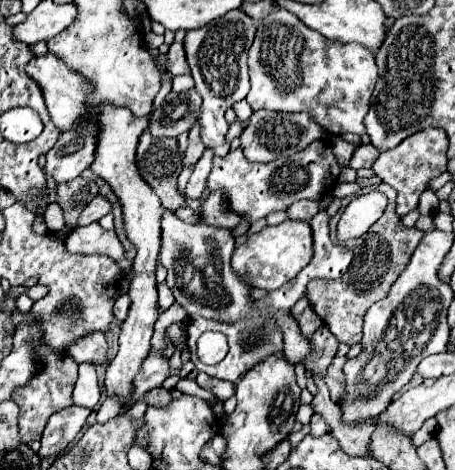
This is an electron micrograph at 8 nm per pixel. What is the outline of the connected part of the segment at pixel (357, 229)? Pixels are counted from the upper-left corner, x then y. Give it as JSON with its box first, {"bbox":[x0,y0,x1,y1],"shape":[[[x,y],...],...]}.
{"bbox":[338,191,387,242],"shape":[[[372,191],[352,200],[338,222],[338,240],[346,242],[366,234],[370,226],[382,216],[387,203],[387,198],[379,191]]]}

